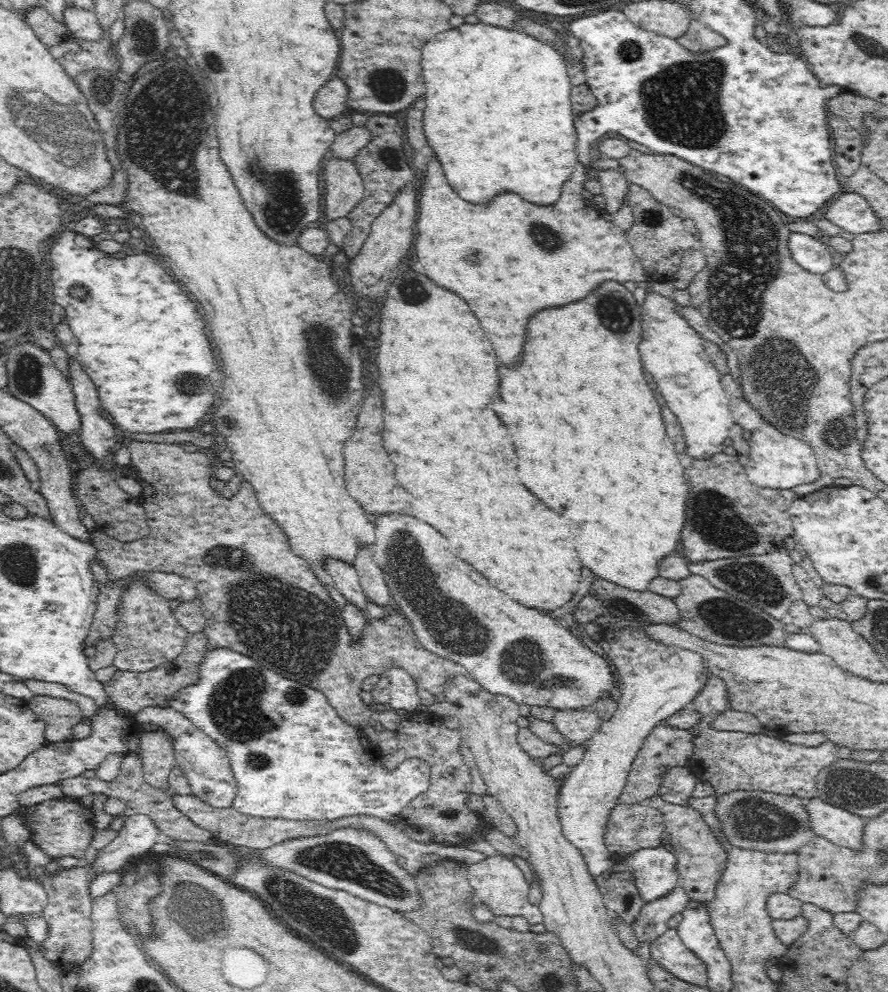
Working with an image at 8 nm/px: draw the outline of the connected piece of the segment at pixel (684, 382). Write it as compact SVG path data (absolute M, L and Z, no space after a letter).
M648 292L641 304L644 334L640 342L640 358L646 372L652 374L666 406L674 412L682 426L686 452L694 459L704 460L723 452L724 439L735 420L730 409L731 401L722 390L720 374L704 352L703 338L674 309L676 302L672 297Z

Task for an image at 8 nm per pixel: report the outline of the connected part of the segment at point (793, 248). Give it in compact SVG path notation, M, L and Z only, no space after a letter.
M791 232L788 246L795 262L807 272L823 276L838 262L838 257L820 237Z

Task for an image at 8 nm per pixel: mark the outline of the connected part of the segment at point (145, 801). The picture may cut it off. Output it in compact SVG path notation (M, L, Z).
M127 754L123 758L123 763L114 780L106 780L108 787L107 795L116 797L129 807L134 808L136 812L149 816L154 825L159 828L163 836L177 838L177 840L197 840L198 842L209 842L214 833L194 824L185 814L182 814L173 803L172 793L163 788L156 788L149 782L146 782L142 772L142 763L134 754Z

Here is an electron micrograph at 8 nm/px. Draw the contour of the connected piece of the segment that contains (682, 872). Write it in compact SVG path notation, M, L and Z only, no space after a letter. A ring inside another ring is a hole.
M658 794L646 798L644 803L658 809L662 813L662 822L666 822L666 830L662 830L660 844L676 855L677 884L693 901L706 904L714 899L717 882L725 869L727 851L711 831L710 825L698 810L690 806L670 804Z

